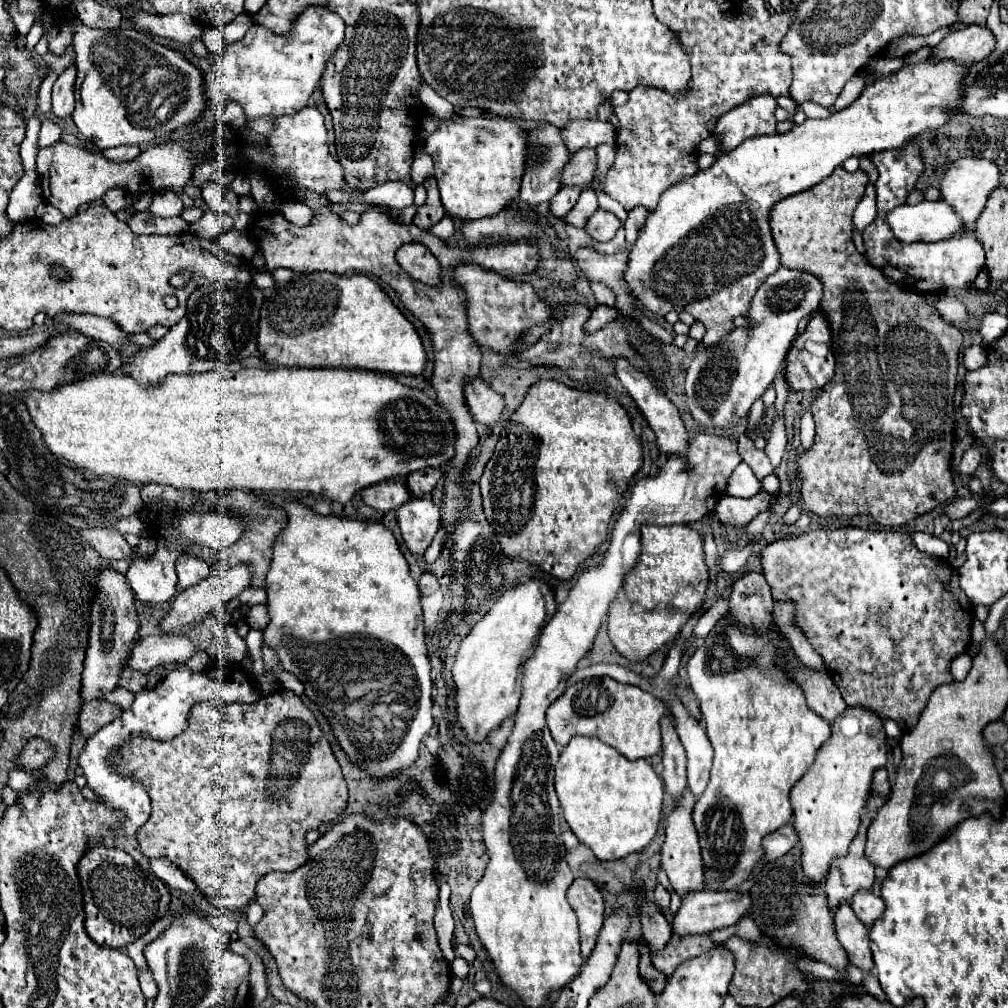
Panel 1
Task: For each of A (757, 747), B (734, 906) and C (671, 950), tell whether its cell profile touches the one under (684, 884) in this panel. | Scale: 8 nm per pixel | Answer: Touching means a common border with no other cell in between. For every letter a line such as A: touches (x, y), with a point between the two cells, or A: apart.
A: touches (699, 844)
B: touches (692, 892)
C: apart

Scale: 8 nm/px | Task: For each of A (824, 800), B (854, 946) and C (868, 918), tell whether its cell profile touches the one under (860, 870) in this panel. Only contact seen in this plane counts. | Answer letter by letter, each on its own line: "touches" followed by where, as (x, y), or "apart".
A: touches (847, 849)
B: touches (840, 904)
C: touches (857, 891)

